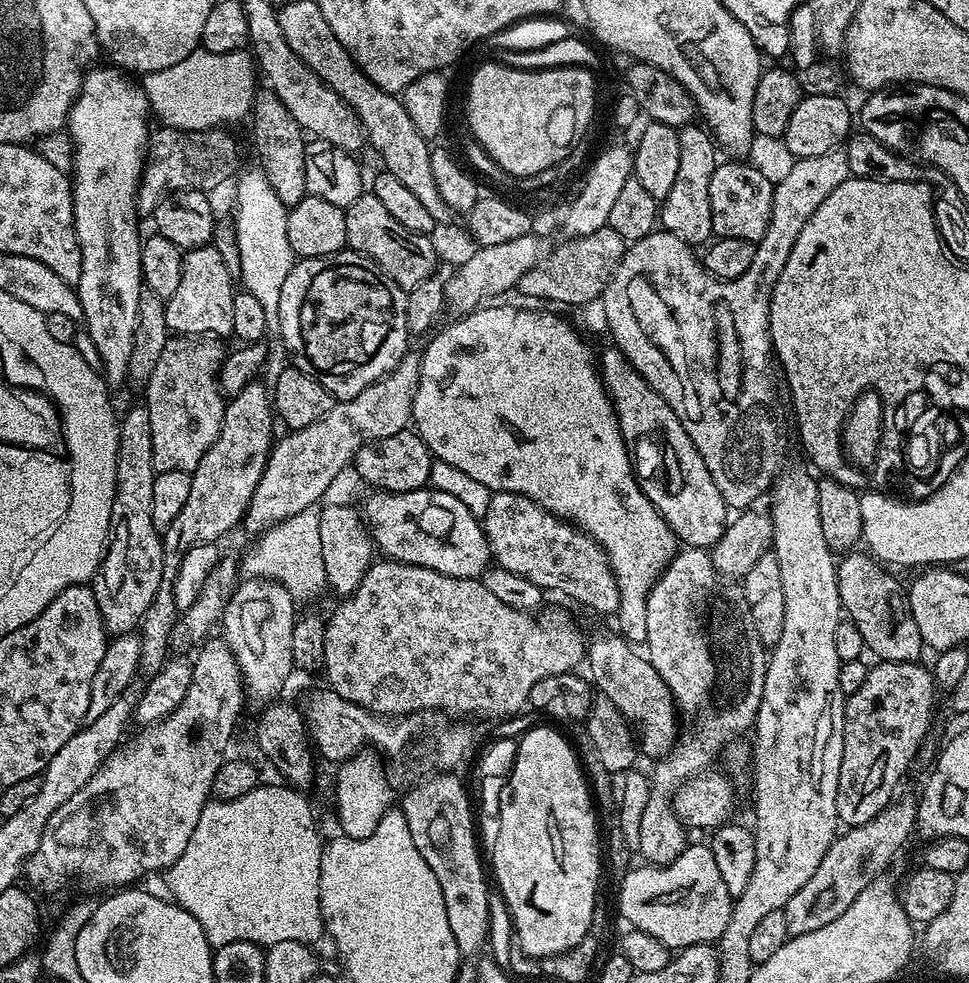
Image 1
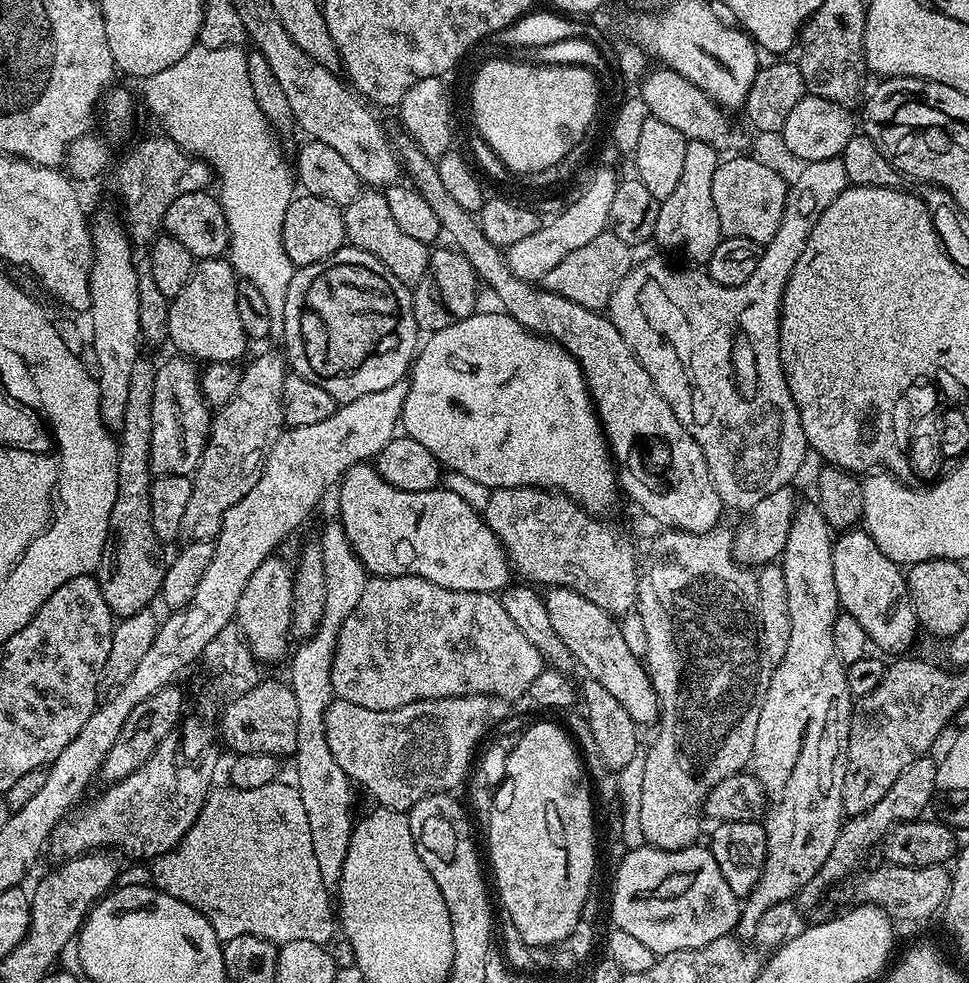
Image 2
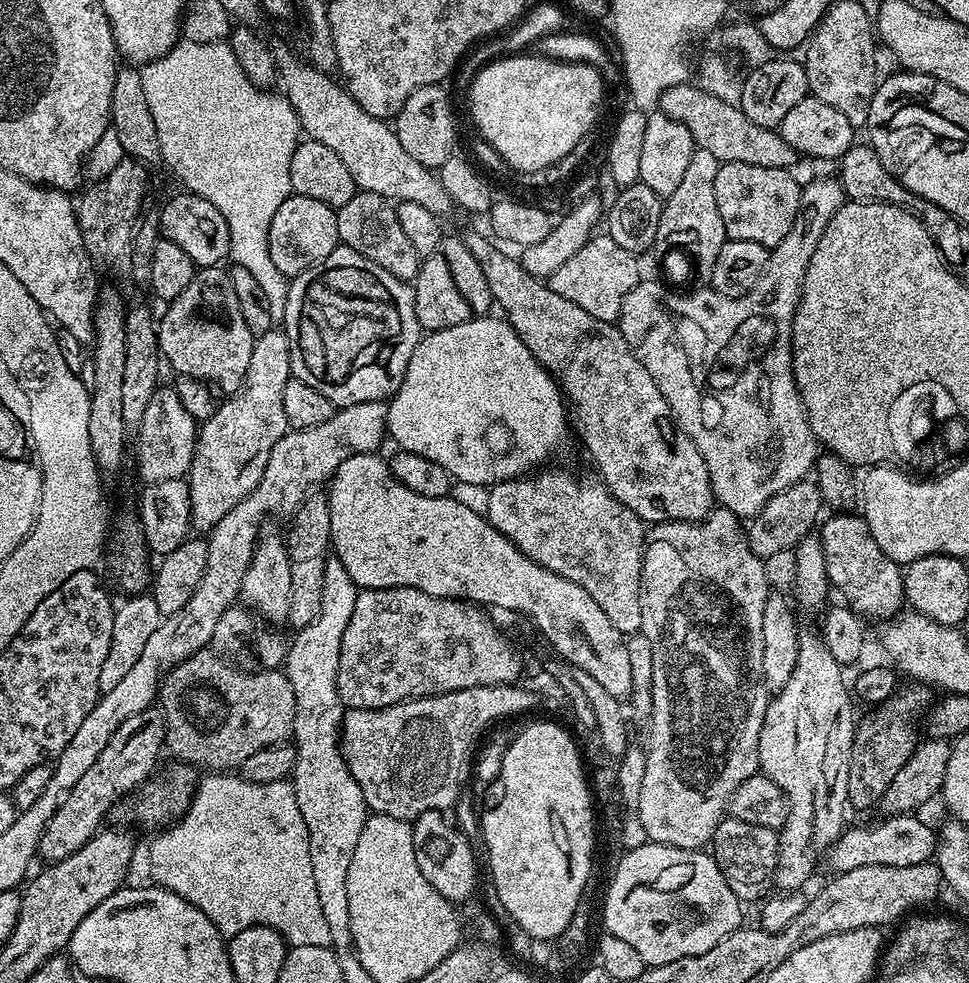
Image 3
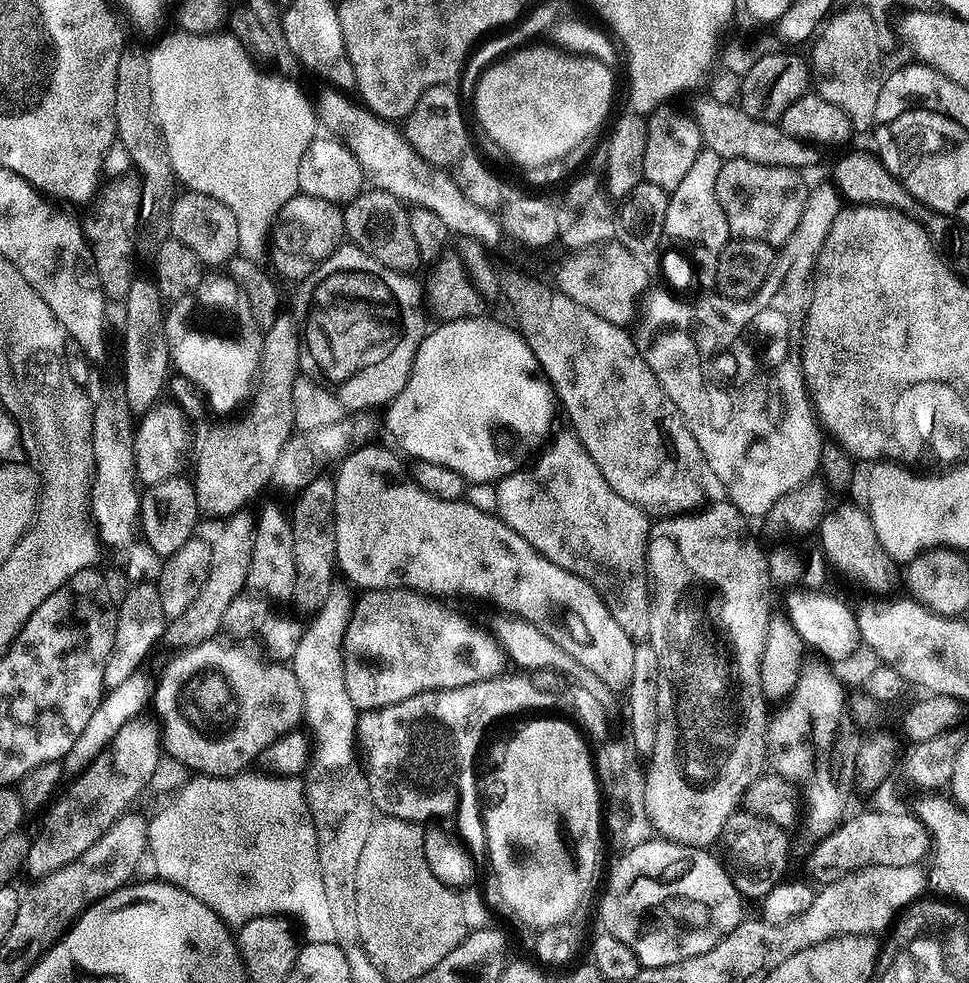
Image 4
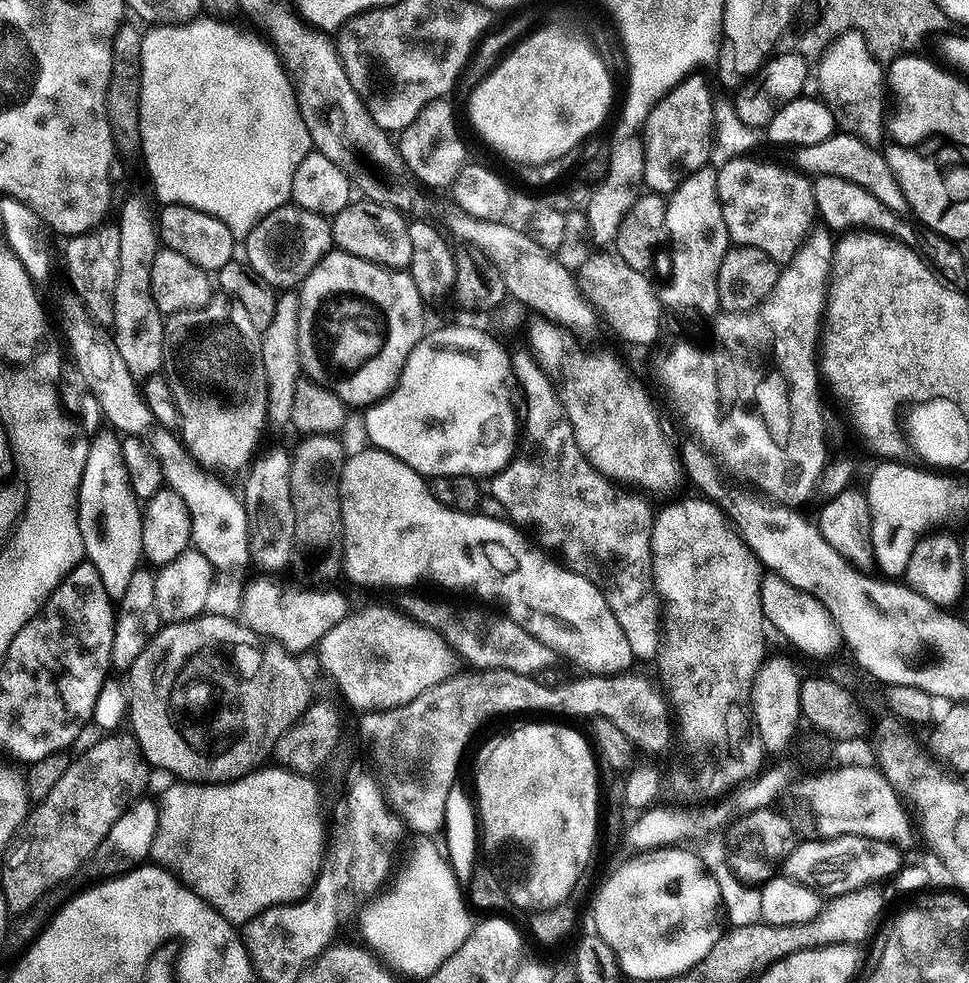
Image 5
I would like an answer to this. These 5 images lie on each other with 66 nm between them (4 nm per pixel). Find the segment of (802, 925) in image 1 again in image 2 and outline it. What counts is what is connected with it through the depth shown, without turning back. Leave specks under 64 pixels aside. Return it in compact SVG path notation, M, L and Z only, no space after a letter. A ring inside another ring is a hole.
M931 755L919 756L898 778L894 778L894 786L882 794L879 802L874 802L870 810L857 816L848 816L840 825L840 833L834 842L834 850L830 850L830 858L822 862L822 870L810 878L810 882L800 892L798 900L801 905L812 908L824 896L824 891L831 884L847 878L851 872L861 871L860 863L868 856L868 848L883 841L884 835L896 824L905 824L908 820L919 820L925 815L924 807L933 803L936 794L936 765L937 761Z

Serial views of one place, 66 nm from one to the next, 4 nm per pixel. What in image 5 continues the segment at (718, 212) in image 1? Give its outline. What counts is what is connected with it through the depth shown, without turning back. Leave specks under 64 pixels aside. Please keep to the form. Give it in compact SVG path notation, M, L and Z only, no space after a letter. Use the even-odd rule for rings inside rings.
M751 155L740 156L716 168L718 202L722 206L722 218L726 218L729 241L736 246L762 250L777 262L790 261L804 244L804 238L812 231L818 216L813 181L795 167L783 168L780 164L767 164L764 160L752 159L754 158Z

